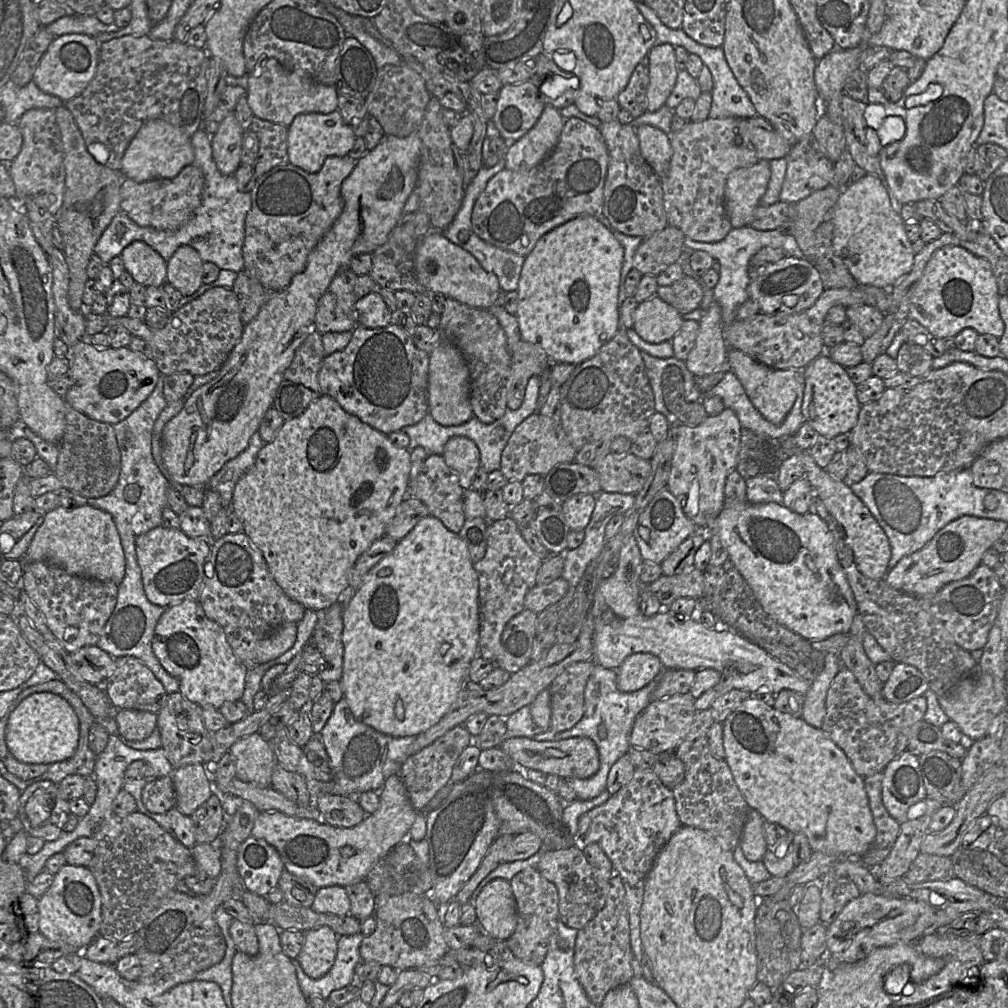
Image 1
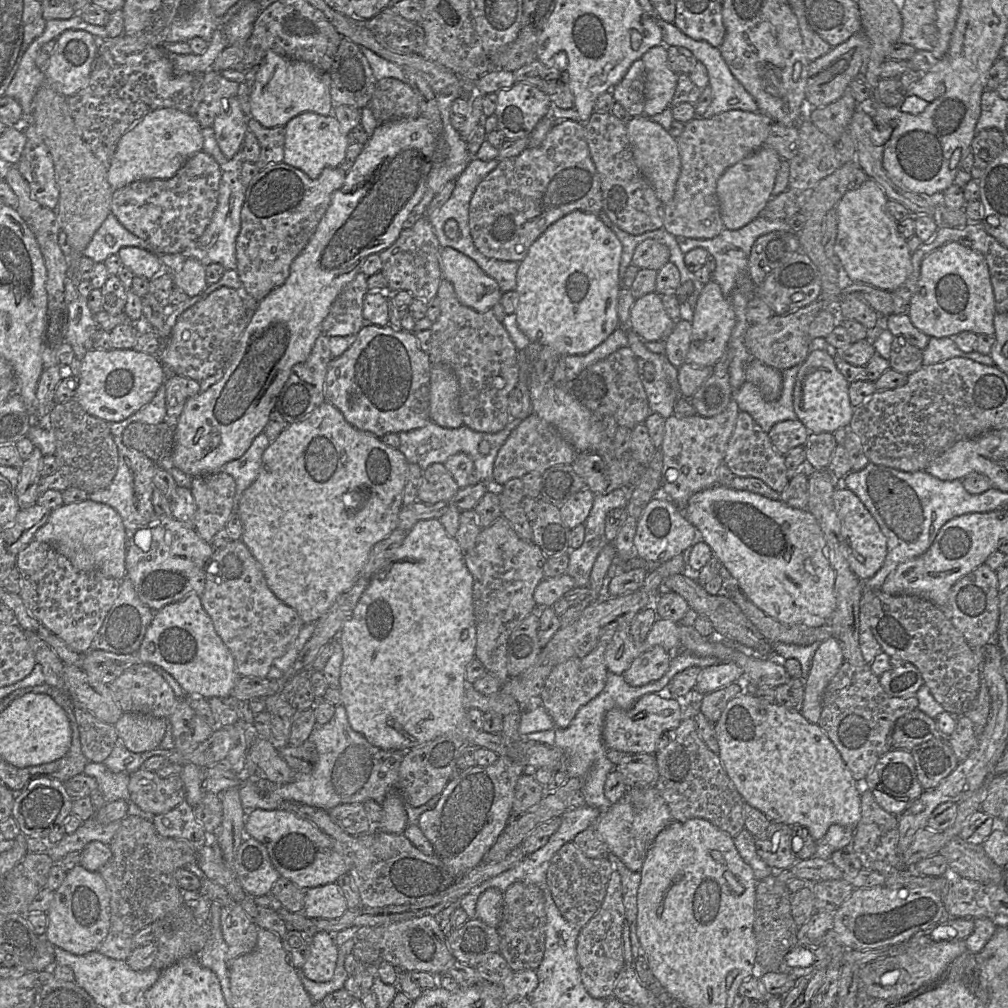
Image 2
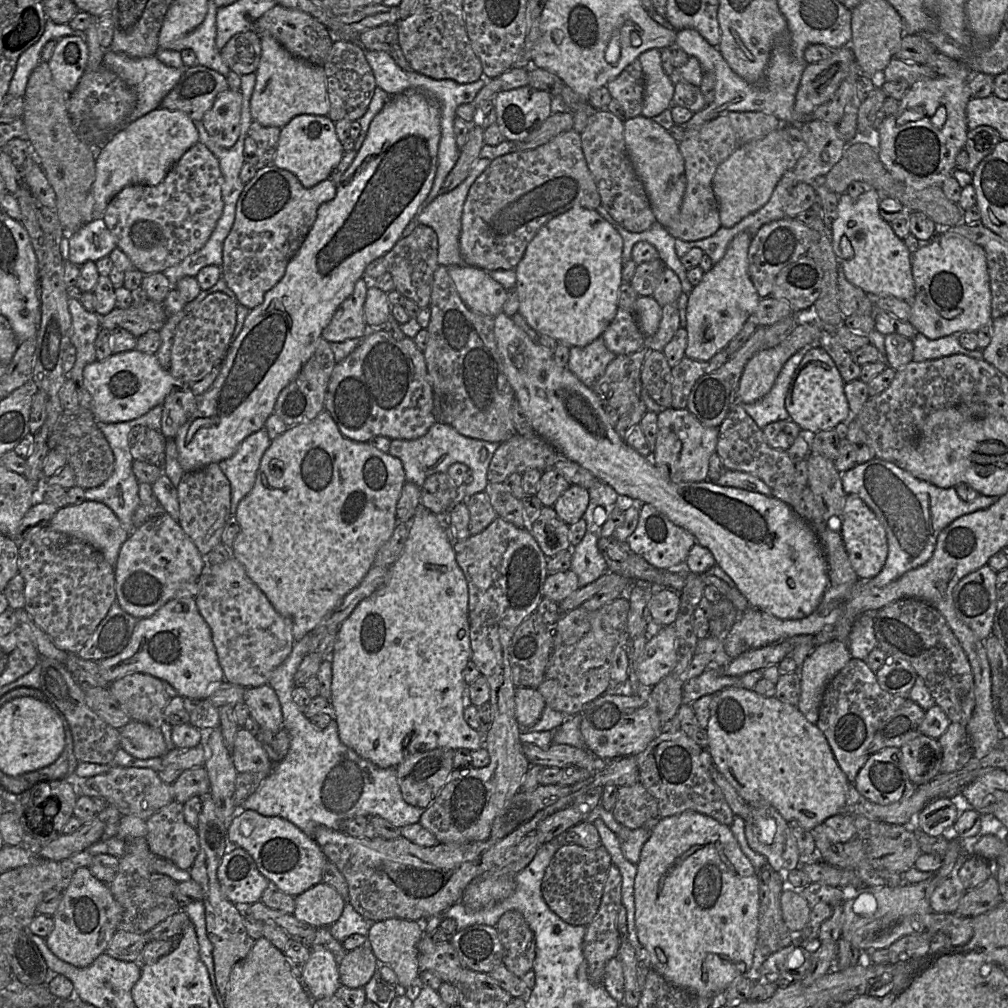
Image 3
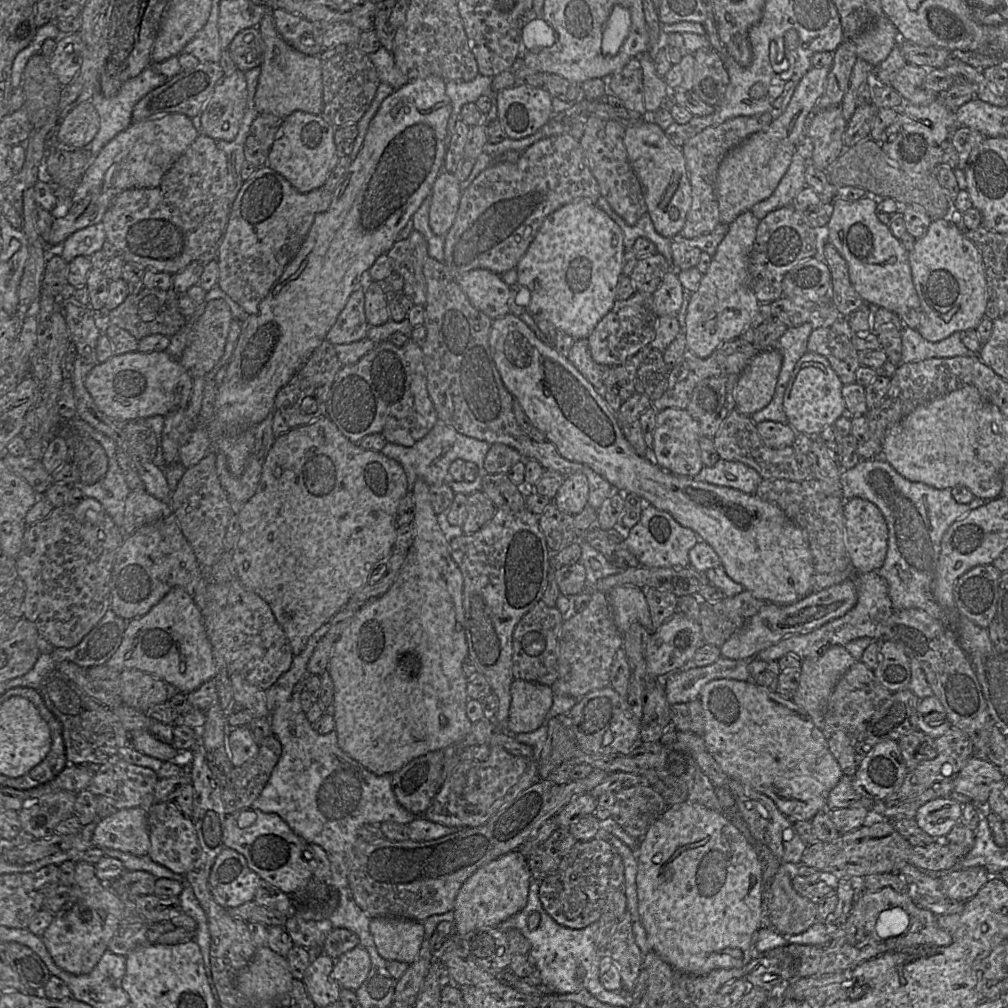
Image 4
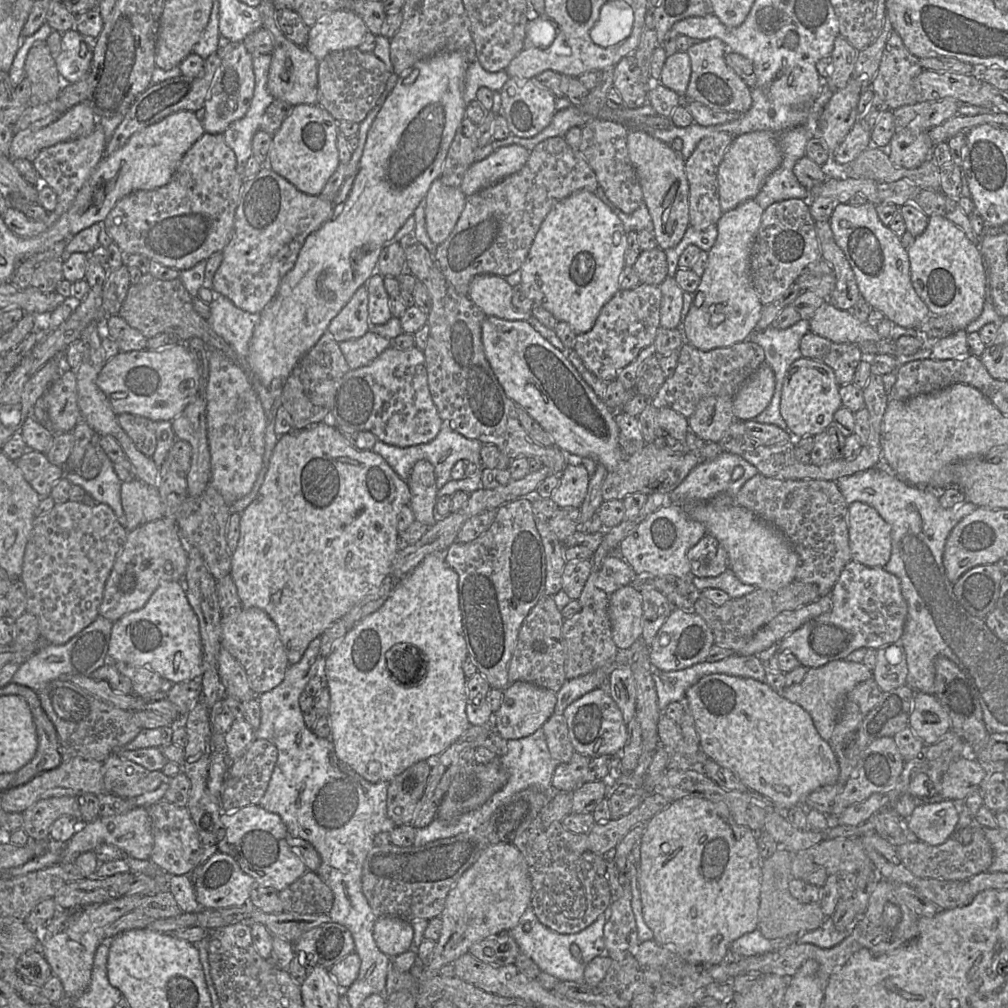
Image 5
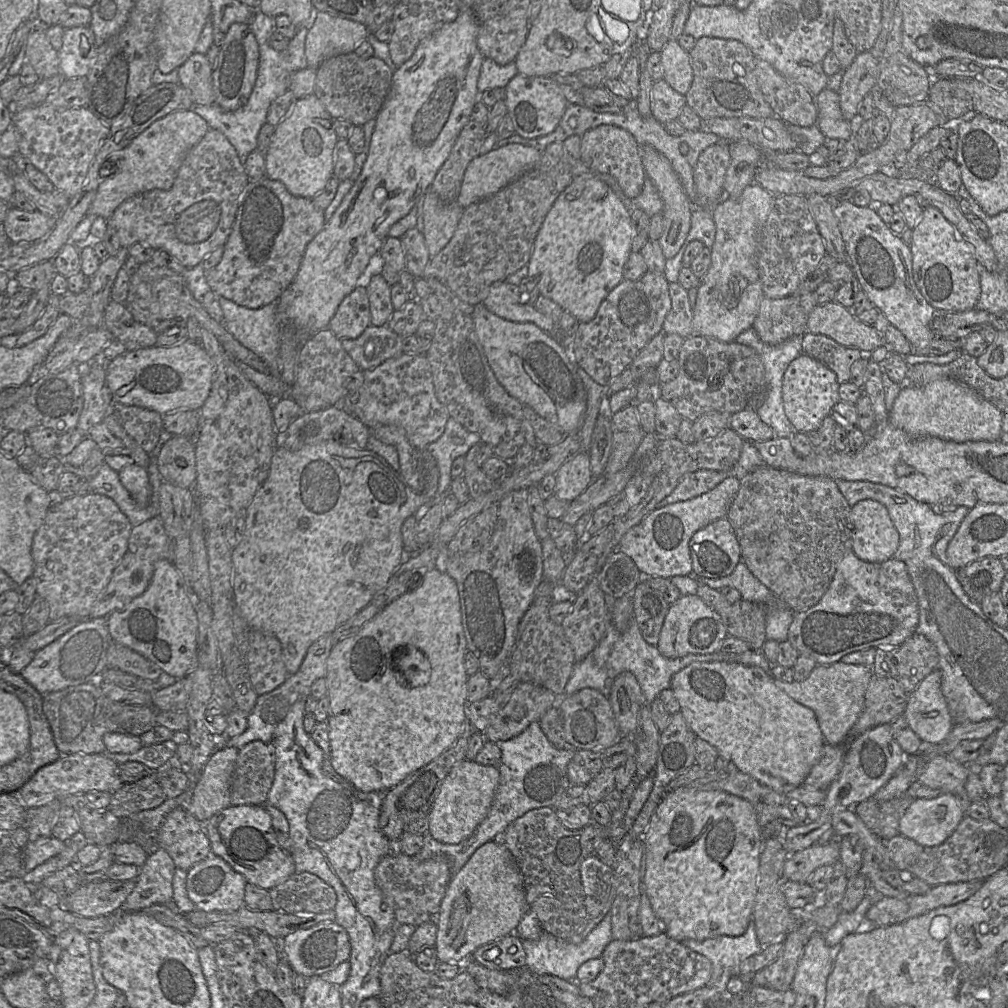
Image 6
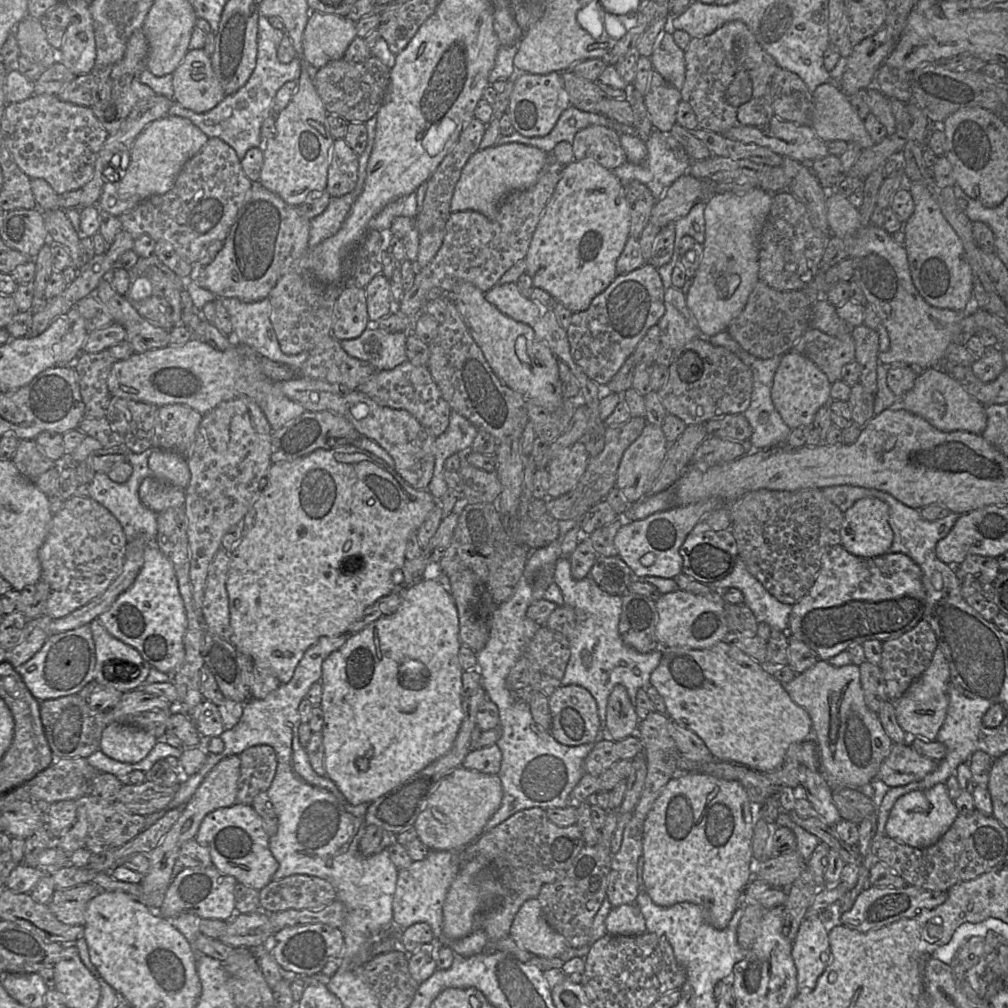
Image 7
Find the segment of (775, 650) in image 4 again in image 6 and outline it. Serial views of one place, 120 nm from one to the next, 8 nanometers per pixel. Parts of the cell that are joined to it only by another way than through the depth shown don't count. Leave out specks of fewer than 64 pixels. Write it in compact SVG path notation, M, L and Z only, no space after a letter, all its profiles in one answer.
M848 552L838 564L831 584L821 600L811 608L794 613L788 630L788 641L800 655L812 658L818 665L829 665L849 653L881 645L900 646L916 633L919 606L906 564L895 558L884 562L867 562Z

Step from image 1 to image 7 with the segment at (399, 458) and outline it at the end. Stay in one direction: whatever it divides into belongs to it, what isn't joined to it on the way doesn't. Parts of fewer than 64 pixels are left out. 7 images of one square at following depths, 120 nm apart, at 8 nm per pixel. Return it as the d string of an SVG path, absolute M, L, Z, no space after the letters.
M352 445L332 449L317 449L293 461L271 463L267 474L267 484L259 491L245 514L243 535L230 552L230 564L226 588L230 609L230 642L237 651L249 655L254 665L268 668L281 684L288 683L304 653L321 637L335 637L349 632L350 626L358 620L364 610L380 598L394 593L392 574L403 566L406 558L407 540L433 510L437 501L425 490L416 490L383 460L372 453Z

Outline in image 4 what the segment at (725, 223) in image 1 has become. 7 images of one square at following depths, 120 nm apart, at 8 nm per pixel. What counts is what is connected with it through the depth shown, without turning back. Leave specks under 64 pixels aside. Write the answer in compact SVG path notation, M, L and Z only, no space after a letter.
M767 112L755 116L738 116L721 124L709 126L684 141L682 152L691 185L692 202L680 235L692 239L708 234L716 228L720 223L720 214L715 193L715 182L720 163L729 151L753 133L766 130L772 121L771 114Z

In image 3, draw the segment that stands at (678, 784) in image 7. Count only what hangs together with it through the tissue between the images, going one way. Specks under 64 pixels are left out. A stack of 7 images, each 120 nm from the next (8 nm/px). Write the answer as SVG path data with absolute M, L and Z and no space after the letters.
M687 810L680 814L658 819L648 840L642 847L634 882L635 926L640 944L646 950L650 968L670 983L694 992L701 997L719 998L719 995L737 978L745 977L753 964L758 942L759 887L758 875L750 859L742 851L730 827L714 818Z

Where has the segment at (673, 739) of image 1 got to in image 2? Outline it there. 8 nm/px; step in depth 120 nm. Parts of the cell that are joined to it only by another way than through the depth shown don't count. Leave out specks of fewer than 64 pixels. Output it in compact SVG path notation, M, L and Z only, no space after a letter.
M657 693L642 696L631 709L613 708L607 712L602 730L603 742L608 750L626 754L655 754L664 743L668 731L682 721L682 710L675 698L662 698Z

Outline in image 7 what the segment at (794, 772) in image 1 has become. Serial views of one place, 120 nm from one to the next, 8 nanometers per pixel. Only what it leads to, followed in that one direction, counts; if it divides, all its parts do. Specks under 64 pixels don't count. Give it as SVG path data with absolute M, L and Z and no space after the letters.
M723 641L707 649L661 649L662 657L657 668L651 673L650 686L663 697L666 715L670 721L701 738L716 760L768 773L782 767L790 745L809 740L812 732L809 714L791 699L781 682L773 676L774 666L769 662L760 664Z

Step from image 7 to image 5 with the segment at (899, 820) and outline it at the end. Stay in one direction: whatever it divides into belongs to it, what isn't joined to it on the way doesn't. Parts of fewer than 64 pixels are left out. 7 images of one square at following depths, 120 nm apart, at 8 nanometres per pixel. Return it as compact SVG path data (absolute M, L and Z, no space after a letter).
M940 799L933 803L920 802L907 818L908 828L919 841L940 845L949 839L957 829L959 807L957 802Z

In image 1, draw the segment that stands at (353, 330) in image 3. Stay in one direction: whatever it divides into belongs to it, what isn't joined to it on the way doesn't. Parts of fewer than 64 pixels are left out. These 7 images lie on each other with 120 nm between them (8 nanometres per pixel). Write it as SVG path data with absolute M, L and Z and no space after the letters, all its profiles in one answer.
M350 267L340 270L318 302L315 328L327 332L353 331L358 325L355 286L359 276Z

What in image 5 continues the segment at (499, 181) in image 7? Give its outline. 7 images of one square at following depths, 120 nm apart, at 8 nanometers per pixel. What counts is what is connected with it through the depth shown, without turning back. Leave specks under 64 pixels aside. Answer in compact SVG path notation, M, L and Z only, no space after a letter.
M508 145L495 150L468 168L460 185L461 191L470 196L519 171L529 159L530 152L520 145Z

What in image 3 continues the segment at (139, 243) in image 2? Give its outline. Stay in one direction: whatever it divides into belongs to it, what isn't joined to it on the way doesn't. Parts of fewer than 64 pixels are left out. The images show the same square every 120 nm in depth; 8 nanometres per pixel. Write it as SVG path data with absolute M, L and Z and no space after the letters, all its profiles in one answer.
M103 218L94 219L77 232L69 234L68 262L82 266L87 261L96 262L117 247L117 238L107 228Z

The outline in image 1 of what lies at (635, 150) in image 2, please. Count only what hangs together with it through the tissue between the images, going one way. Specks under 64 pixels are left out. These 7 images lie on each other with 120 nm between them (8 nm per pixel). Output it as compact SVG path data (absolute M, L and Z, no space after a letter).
M646 124L638 126L636 133L642 156L660 178L664 177L672 157L670 135Z

